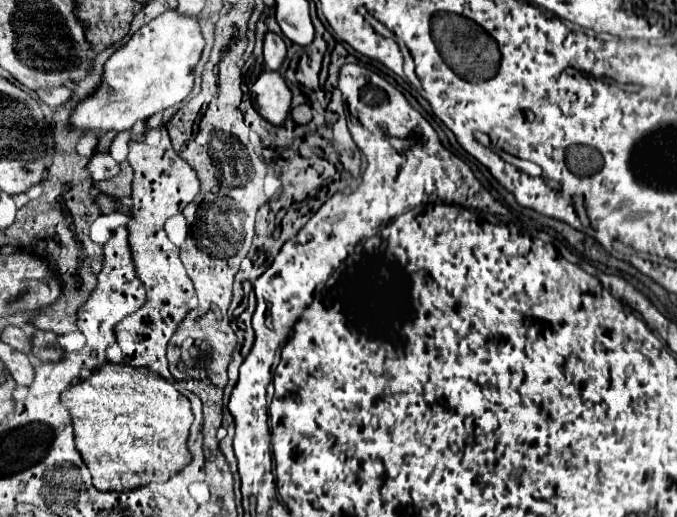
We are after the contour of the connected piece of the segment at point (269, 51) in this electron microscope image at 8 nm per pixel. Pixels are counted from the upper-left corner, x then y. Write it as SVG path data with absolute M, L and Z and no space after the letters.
M268 31L264 37L264 61L268 69L278 69L286 57L286 43L280 35Z

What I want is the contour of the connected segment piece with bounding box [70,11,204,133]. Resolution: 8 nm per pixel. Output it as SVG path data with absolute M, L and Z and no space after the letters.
M176 11L158 15L152 23L138 29L126 45L110 55L104 63L100 85L70 113L72 129L96 133L132 131L136 123L144 123L154 113L182 103L192 91L192 69L198 63L202 49L204 39L196 17L184 17Z

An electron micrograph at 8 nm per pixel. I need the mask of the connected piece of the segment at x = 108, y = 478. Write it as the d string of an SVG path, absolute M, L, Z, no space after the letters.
M106 363L88 379L70 385L62 393L60 401L70 411L76 449L92 473L94 487L100 491L128 491L152 481L164 483L190 463L190 451L186 447L188 429L194 419L190 401L150 369L132 369L130 365L122 363Z

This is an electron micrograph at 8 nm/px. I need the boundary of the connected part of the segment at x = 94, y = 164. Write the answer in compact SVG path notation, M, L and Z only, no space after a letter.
M94 153L94 157L88 161L86 169L90 171L92 181L112 179L112 177L118 175L118 171L120 171L118 163L116 163L108 153Z

